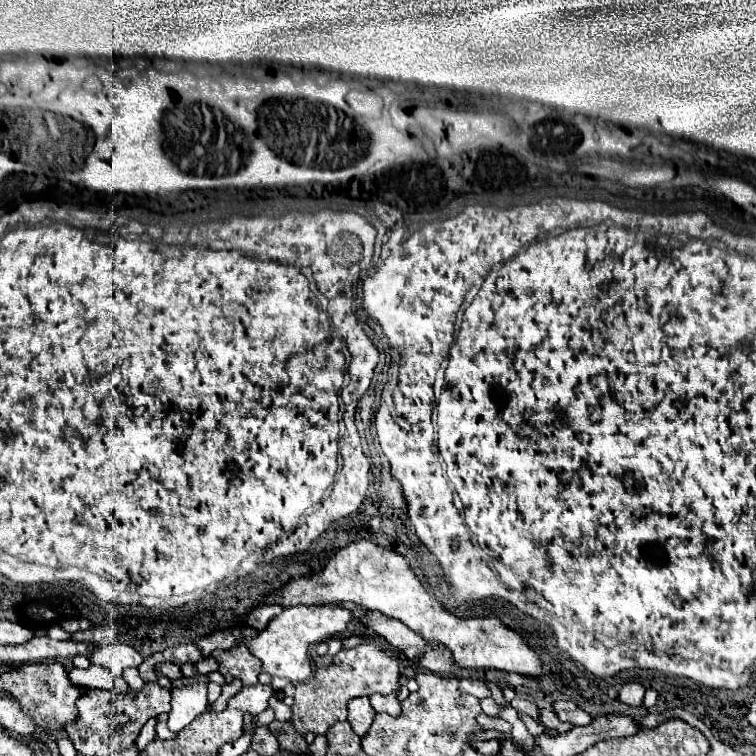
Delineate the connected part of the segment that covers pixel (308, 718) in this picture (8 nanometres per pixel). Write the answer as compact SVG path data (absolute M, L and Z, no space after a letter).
M361 643L351 649L341 649L339 651L339 663L331 663L329 667L315 669L313 677L307 679L305 683L295 685L295 703L291 707L293 717L291 723L297 727L301 735L307 733L327 733L331 725L337 721L345 721L347 713L347 701L353 697L371 697L375 693L389 695L399 691L399 661L389 655L389 651L371 645L371 643Z

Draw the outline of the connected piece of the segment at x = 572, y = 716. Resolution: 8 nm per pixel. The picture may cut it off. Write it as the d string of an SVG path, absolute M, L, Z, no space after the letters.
M575 709L575 711L557 711L557 717L561 721L569 721L573 725L589 725L591 723L591 715L585 713L583 709Z

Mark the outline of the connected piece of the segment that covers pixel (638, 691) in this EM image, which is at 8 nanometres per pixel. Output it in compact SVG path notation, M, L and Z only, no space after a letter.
M627 683L621 693L619 693L619 699L621 703L625 705L631 705L631 707L639 707L643 703L643 695L645 695L645 687L641 683Z

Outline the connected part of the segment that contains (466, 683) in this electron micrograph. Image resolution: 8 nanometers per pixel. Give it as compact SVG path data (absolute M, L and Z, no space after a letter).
M467 677L459 681L459 689L465 693L471 693L477 699L491 697L491 689L487 687L487 681L483 677Z

